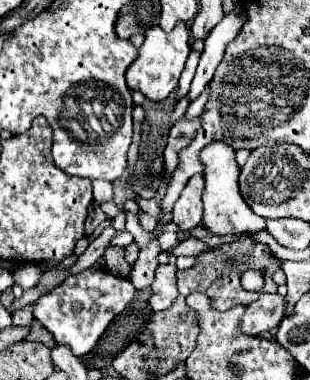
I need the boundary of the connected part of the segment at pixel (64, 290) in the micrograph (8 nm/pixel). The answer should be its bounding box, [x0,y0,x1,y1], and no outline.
[34,267,136,357]

